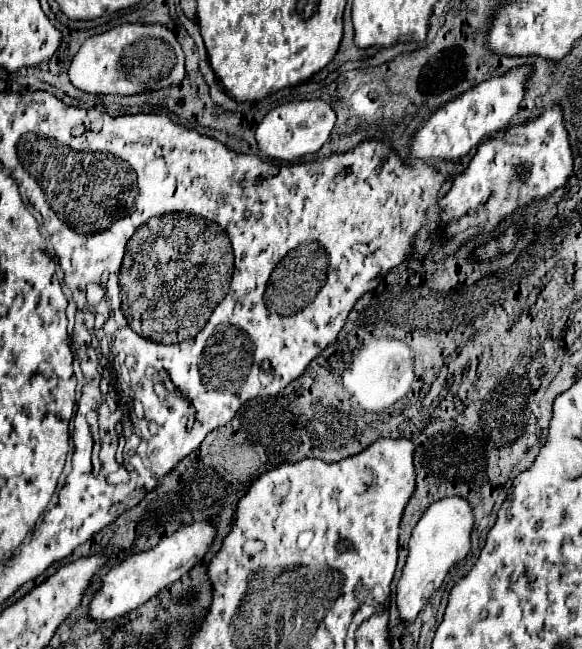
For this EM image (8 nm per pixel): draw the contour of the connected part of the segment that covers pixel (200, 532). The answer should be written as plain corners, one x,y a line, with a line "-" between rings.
209,521
191,523
191,525
185,525
179,531
175,531
171,537
165,537
157,547
137,553
137,555
125,559
123,563
111,567
103,579
101,591
95,593
95,597
89,605
91,619
107,621
107,619
121,617
121,615
141,607
145,601
149,601
153,595
157,595
161,589
165,589
167,585
171,585
177,579
181,579
185,573
189,573
191,567
195,567
205,557
205,553
213,545
215,535
217,535
217,527
213,521
211,523

